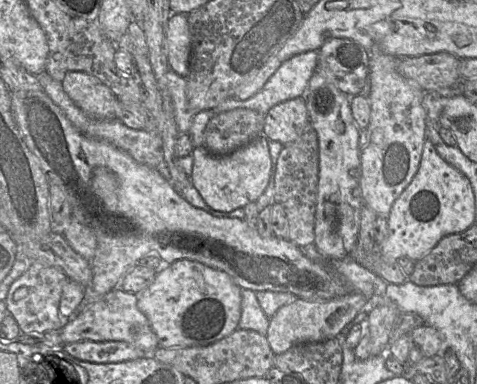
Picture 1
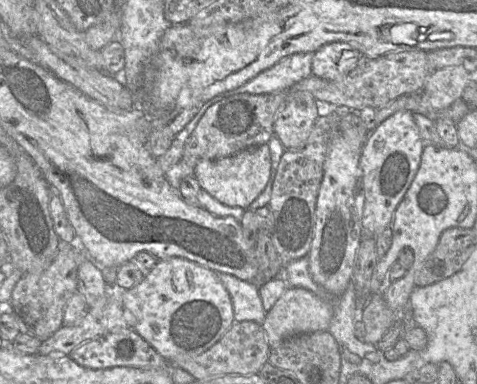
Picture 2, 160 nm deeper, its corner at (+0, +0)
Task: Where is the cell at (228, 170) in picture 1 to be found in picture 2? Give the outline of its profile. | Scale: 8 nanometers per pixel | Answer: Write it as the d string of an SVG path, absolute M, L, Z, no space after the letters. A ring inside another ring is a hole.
M267 143L241 150L218 159L200 159L194 166L194 177L200 187L229 207L248 208L264 190L271 173L271 156Z

